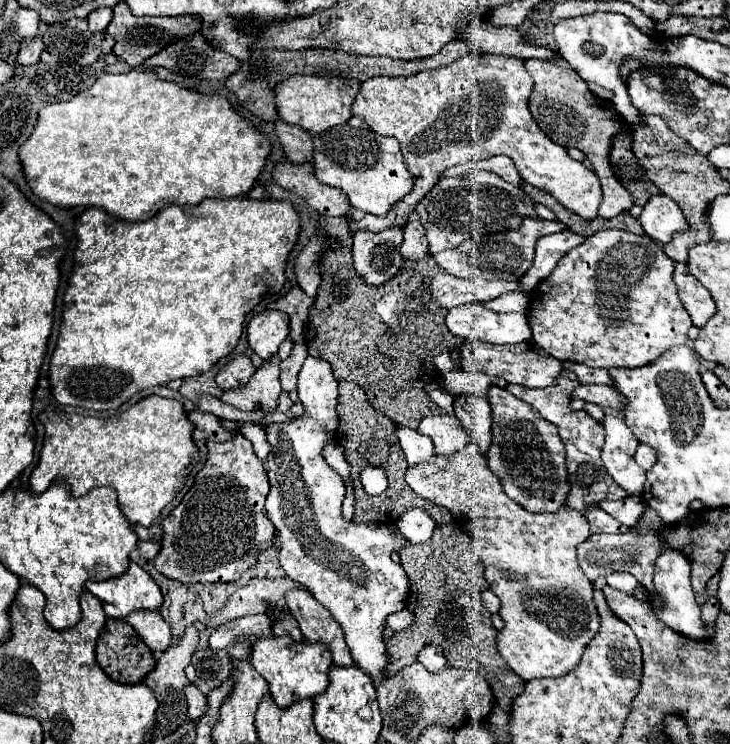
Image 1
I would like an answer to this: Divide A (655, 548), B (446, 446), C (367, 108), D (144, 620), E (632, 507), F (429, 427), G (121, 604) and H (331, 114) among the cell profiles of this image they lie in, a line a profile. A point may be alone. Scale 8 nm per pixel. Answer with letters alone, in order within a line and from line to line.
A
B F
C
D
E
G
H

